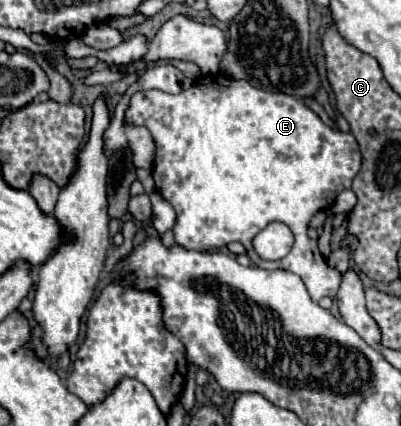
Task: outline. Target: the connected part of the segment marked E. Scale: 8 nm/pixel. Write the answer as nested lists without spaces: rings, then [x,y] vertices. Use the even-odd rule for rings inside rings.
[[[216,74],[216,76],[202,76],[194,82],[196,86],[190,86],[188,90],[182,90],[182,94],[166,94],[166,92],[160,92],[160,90],[142,90],[142,92],[136,92],[132,98],[130,98],[130,104],[128,104],[128,110],[124,114],[124,120],[126,124],[130,126],[146,126],[156,142],[156,162],[154,162],[154,168],[152,168],[152,174],[154,174],[154,182],[156,182],[156,192],[160,192],[162,196],[166,196],[166,200],[172,204],[174,212],[176,212],[176,222],[174,222],[174,240],[178,246],[186,248],[186,250],[198,250],[198,252],[210,252],[210,250],[216,250],[216,248],[224,248],[228,246],[230,242],[240,242],[246,246],[248,250],[248,256],[250,260],[258,266],[258,268],[264,268],[264,270],[288,270],[288,272],[294,272],[302,278],[302,282],[306,284],[308,288],[308,294],[314,302],[318,302],[320,298],[324,296],[330,296],[334,298],[336,296],[336,290],[340,286],[340,272],[338,270],[332,270],[324,256],[320,254],[318,250],[318,244],[314,240],[308,238],[306,230],[308,230],[308,222],[310,218],[318,212],[318,210],[324,210],[328,208],[330,204],[334,204],[336,196],[350,188],[354,176],[358,174],[360,170],[360,162],[362,162],[362,156],[360,156],[360,150],[358,150],[358,144],[354,140],[352,134],[344,134],[344,132],[338,132],[338,130],[332,130],[330,126],[326,126],[302,100],[294,98],[294,96],[288,96],[288,94],[274,94],[274,92],[264,92],[264,90],[258,90],[254,86],[250,86],[248,82],[242,82],[242,80],[234,80],[234,78],[226,78],[224,74]],[[270,222],[284,222],[286,226],[290,226],[296,242],[290,250],[288,256],[280,258],[280,260],[262,260],[256,250],[252,248],[252,238],[260,232],[260,224],[270,224]]]

